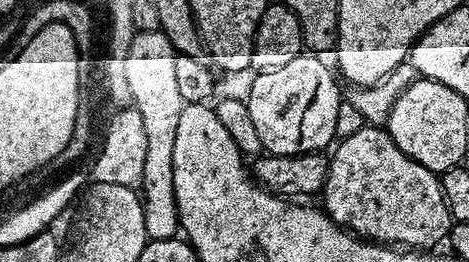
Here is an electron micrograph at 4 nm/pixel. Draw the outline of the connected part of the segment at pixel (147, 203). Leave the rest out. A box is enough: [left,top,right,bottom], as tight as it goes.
[122,31,185,240]

